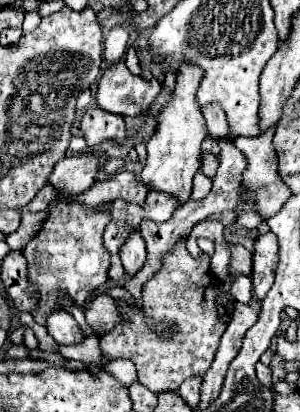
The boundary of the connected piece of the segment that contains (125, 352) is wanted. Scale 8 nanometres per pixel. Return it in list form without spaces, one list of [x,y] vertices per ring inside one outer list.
[[[181,238],[179,244],[173,246],[171,252],[163,256],[161,268],[151,276],[141,290],[139,300],[125,300],[119,298],[119,312],[125,316],[123,322],[119,322],[111,332],[103,334],[101,348],[107,358],[127,358],[135,364],[139,382],[147,386],[149,390],[163,392],[163,390],[179,390],[179,386],[193,376],[205,376],[205,372],[211,368],[211,362],[217,354],[219,342],[223,332],[227,330],[227,322],[219,316],[219,288],[221,282],[211,274],[211,258],[207,254],[201,254],[199,258],[193,258],[187,250],[187,238]]]

